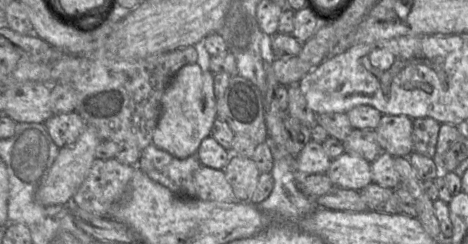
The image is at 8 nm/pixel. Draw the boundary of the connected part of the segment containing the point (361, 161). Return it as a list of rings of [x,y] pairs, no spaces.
[[[343,153],[326,172],[334,186],[360,191],[373,182],[371,163],[357,154]]]

